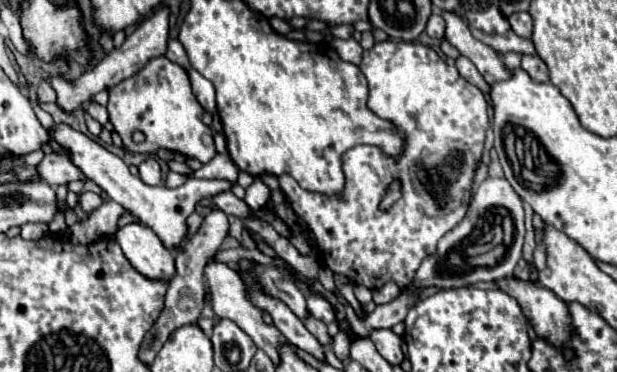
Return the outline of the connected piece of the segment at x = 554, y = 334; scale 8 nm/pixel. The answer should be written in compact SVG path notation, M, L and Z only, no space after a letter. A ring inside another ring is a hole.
M503 278L497 282L497 286L519 302L537 336L549 340L555 346L561 346L571 338L573 328L567 306L551 290L533 282L519 282L513 278Z

